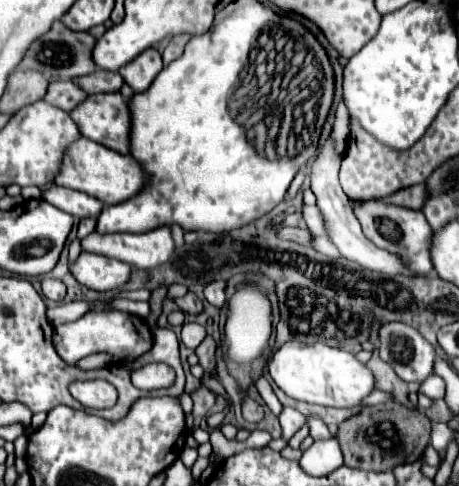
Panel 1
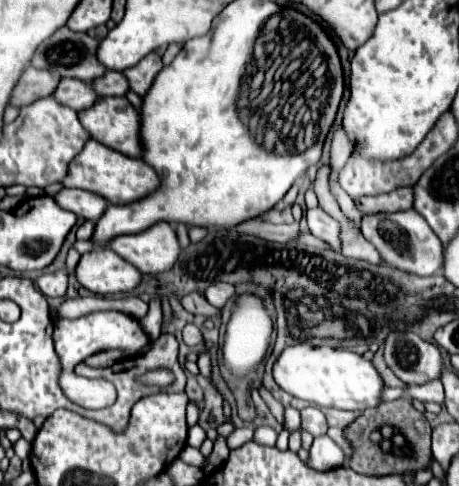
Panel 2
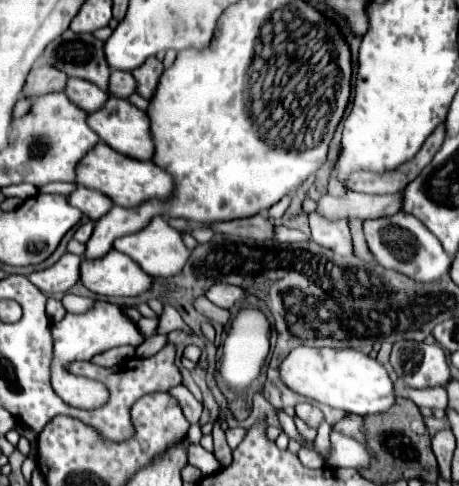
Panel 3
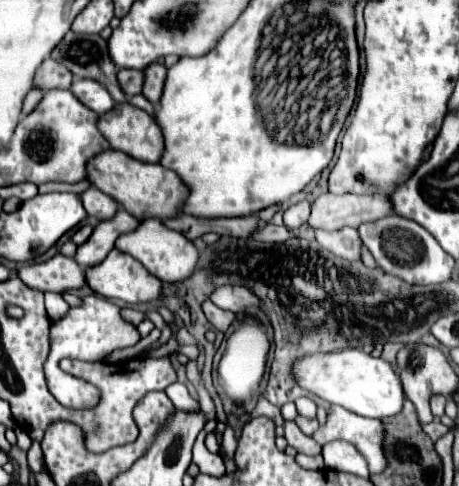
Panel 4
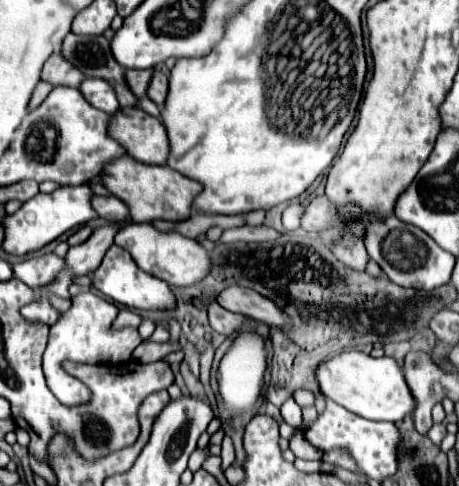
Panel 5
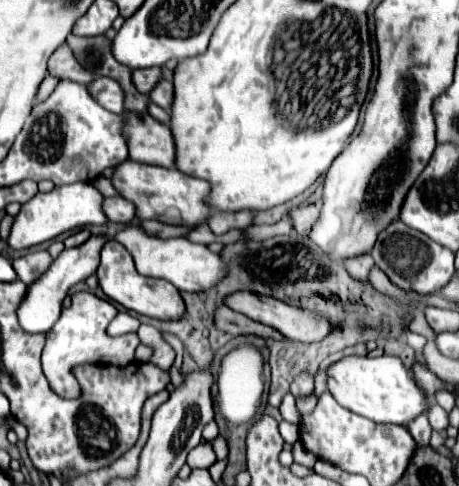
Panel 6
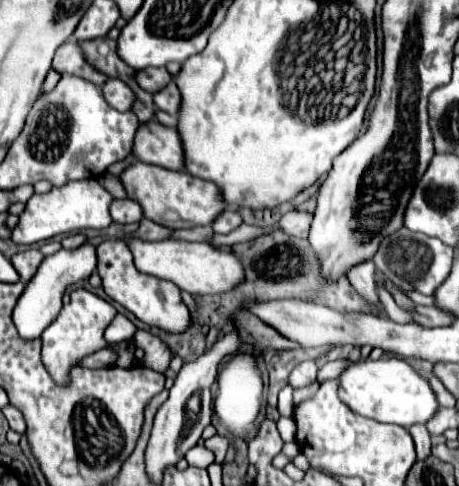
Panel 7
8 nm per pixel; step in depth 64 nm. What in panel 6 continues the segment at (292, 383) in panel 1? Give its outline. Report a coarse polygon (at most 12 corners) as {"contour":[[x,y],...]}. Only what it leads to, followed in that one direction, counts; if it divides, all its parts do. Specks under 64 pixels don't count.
{"contour":[[344,356],[326,368],[340,406],[410,424],[426,396],[400,358]]}

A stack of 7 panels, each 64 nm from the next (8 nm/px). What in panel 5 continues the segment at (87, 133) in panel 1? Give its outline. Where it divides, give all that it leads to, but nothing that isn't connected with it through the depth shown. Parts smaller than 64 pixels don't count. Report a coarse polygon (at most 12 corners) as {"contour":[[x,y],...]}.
{"contour":[[144,110],[112,114],[114,140],[134,160],[166,164],[168,136]]}

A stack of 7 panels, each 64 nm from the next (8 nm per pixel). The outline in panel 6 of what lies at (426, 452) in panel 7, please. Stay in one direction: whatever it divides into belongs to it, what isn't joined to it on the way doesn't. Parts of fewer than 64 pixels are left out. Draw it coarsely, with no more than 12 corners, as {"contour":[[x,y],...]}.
{"contour":[[418,416],[408,426],[418,444],[430,442],[428,416]]}

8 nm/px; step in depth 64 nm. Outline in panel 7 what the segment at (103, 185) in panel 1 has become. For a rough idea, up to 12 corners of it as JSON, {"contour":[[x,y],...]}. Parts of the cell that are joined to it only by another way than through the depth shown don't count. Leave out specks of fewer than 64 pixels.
{"contour":[[132,162],[118,178],[144,218],[178,230],[226,208],[214,182]]}

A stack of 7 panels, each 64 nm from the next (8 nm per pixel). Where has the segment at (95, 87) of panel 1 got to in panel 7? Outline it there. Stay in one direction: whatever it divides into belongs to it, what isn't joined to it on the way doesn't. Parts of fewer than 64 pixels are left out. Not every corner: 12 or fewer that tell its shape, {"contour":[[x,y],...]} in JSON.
{"contour":[[144,68],[136,82],[154,94],[170,82],[166,68]]}

